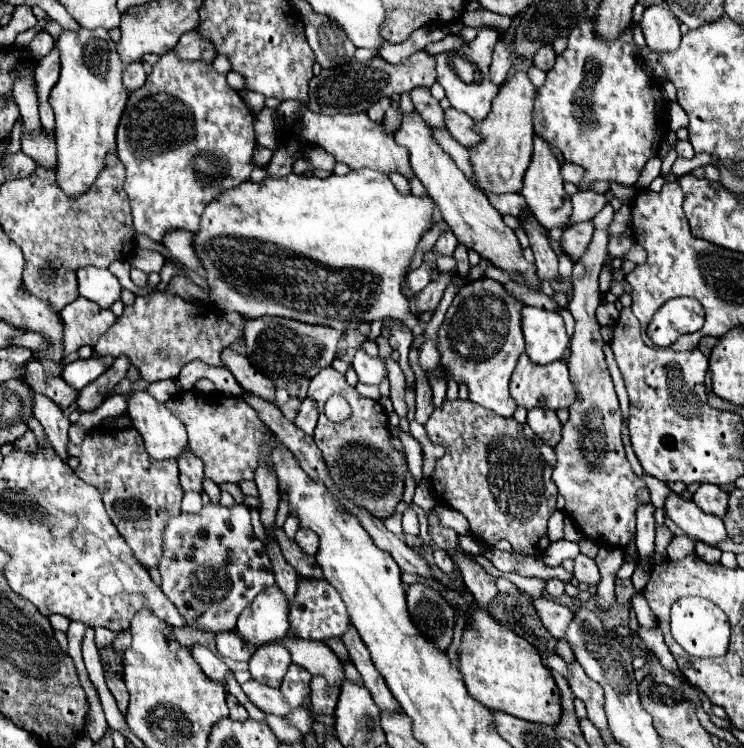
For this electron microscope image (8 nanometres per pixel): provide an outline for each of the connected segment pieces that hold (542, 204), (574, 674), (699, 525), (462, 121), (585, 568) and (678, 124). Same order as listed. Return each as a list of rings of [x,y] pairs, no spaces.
[[[540,136],[534,138],[534,154],[532,154],[532,162],[530,162],[523,179],[523,188],[520,194],[526,200],[528,210],[532,212],[532,216],[546,228],[566,228],[570,214],[572,214],[572,204],[570,204],[570,196],[564,190],[564,180],[560,176],[560,162],[556,160],[556,156],[552,154],[550,146],[546,140],[540,140]]]
[[[578,662],[568,664],[568,670],[570,670],[570,676],[566,680],[568,680],[574,696],[586,704],[588,718],[592,720],[592,724],[598,730],[606,730],[608,724],[606,724],[606,712],[604,712],[604,690],[602,690],[602,686],[598,682],[594,682],[592,678],[588,678]]]
[[[670,494],[664,502],[664,510],[666,516],[694,540],[702,540],[710,546],[716,546],[720,540],[728,538],[722,520],[704,514],[694,500],[684,500],[678,494]]]
[[[448,108],[448,110],[444,112],[444,120],[446,120],[446,130],[452,134],[452,138],[454,138],[456,142],[460,142],[460,144],[466,146],[466,148],[472,146],[472,144],[476,144],[478,136],[472,132],[474,120],[472,120],[468,114],[458,112],[456,108]]]
[[[578,554],[574,560],[574,578],[588,586],[596,586],[600,582],[600,572],[596,562],[584,554]]]
[[[672,102],[668,106],[668,126],[670,130],[678,130],[678,128],[686,128],[688,126],[688,116],[686,112],[682,110],[682,106],[678,102]]]

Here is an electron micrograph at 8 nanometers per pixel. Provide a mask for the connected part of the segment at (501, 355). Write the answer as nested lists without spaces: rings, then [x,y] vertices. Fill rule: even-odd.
[[[476,280],[472,284],[464,284],[454,296],[436,336],[440,366],[428,372],[434,378],[442,378],[444,382],[454,380],[458,384],[466,384],[469,400],[504,418],[510,418],[516,410],[516,402],[508,394],[508,382],[520,354],[524,352],[524,336],[520,328],[522,306],[524,306],[522,302],[508,296],[508,292],[494,280]],[[472,302],[478,302],[478,304],[490,302],[488,312],[486,312],[486,306],[482,306],[482,314],[486,316],[478,316],[478,318],[472,316]],[[468,324],[474,326],[472,332]]]

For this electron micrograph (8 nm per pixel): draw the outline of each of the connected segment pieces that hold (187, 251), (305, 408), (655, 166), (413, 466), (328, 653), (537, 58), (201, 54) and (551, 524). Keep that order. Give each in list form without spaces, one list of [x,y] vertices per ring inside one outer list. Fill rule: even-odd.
[[[172,230],[164,236],[162,244],[170,250],[174,260],[182,264],[186,270],[196,272],[200,278],[204,278],[204,270],[200,268],[200,262],[196,260],[196,254],[192,252],[192,232],[188,230]]]
[[[304,398],[302,402],[302,408],[298,412],[298,416],[294,418],[294,424],[304,432],[304,434],[314,434],[314,428],[316,428],[316,420],[318,420],[318,412],[316,412],[316,406],[312,404],[312,400]]]
[[[654,156],[652,160],[648,160],[648,162],[644,164],[644,170],[642,170],[640,180],[638,180],[638,186],[640,186],[642,190],[646,190],[646,188],[650,186],[650,182],[660,176],[660,164],[662,164],[662,160],[660,160],[658,156]]]
[[[402,432],[400,434],[400,442],[404,446],[404,454],[408,458],[408,468],[410,468],[410,474],[416,482],[416,486],[422,482],[422,448],[420,444],[412,438],[412,434],[406,434]]]
[[[290,636],[280,638],[280,642],[288,648],[294,664],[306,668],[312,676],[324,676],[330,686],[342,686],[344,666],[324,642],[308,642]]]
[[[546,44],[544,48],[540,48],[534,54],[534,66],[544,70],[544,72],[548,72],[554,66],[554,60],[556,60],[556,54],[554,54],[554,48],[550,44]]]
[[[186,32],[180,42],[174,48],[178,52],[178,56],[182,60],[204,60],[204,62],[212,62],[216,58],[216,48],[204,40],[200,34],[196,32]]]
[[[556,510],[548,520],[548,540],[558,542],[564,538],[564,514]]]

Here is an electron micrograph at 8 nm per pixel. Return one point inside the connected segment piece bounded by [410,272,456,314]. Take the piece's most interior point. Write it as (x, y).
(429, 297)

